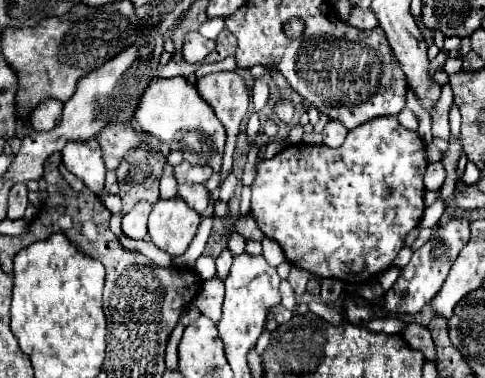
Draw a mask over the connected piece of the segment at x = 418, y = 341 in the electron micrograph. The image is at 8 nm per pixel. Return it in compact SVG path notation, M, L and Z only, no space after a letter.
M410 323L408 327L404 327L400 331L402 339L408 341L410 347L416 347L420 349L428 359L436 359L436 347L432 343L432 337L430 337L430 331L418 323Z

